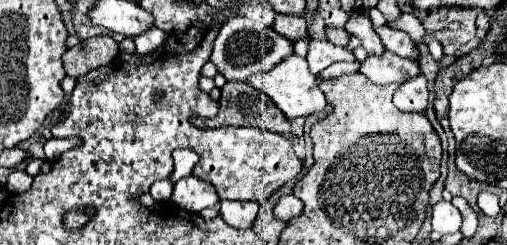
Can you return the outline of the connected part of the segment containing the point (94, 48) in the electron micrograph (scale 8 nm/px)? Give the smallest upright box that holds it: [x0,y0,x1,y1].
[62,36,118,78]

